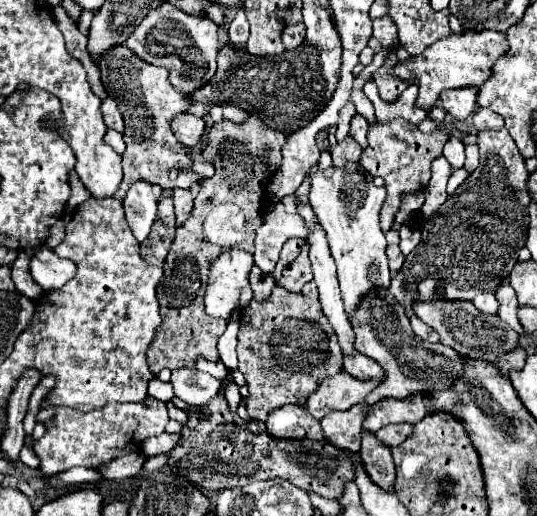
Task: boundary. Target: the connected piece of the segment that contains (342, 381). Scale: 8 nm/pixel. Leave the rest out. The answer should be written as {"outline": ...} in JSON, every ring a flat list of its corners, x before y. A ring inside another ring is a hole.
{"outline":[[346,371,336,373,334,377,324,379,318,389,306,399,304,409,314,419,322,419,332,411,346,411,356,403,362,403,364,397,378,385,380,381,364,383,356,377,350,377]]}

